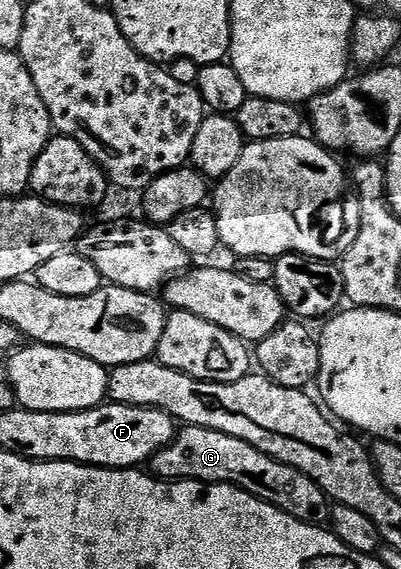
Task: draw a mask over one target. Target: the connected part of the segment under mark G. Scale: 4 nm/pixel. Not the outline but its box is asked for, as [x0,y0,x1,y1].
[151,426,331,522]

